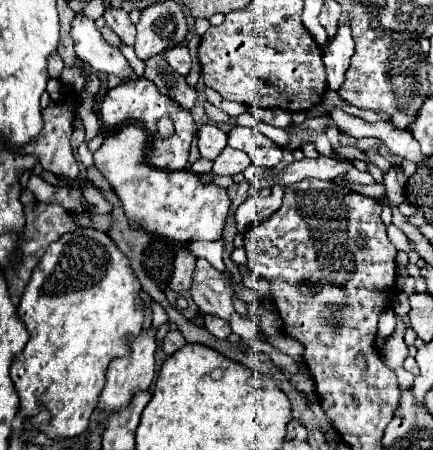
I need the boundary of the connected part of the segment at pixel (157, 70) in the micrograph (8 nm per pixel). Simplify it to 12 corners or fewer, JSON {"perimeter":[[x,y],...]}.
{"perimeter":[[164,55],[144,61],[144,77],[160,93],[192,109],[196,91]]}

